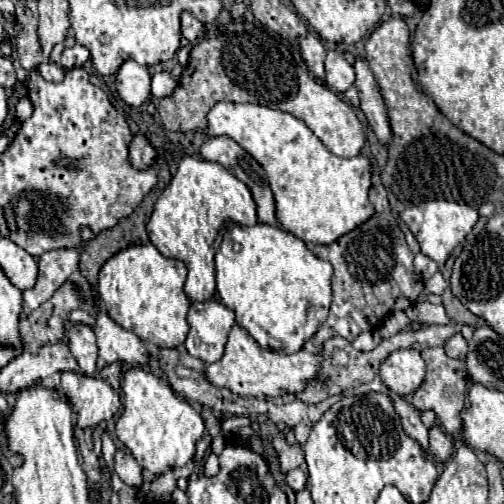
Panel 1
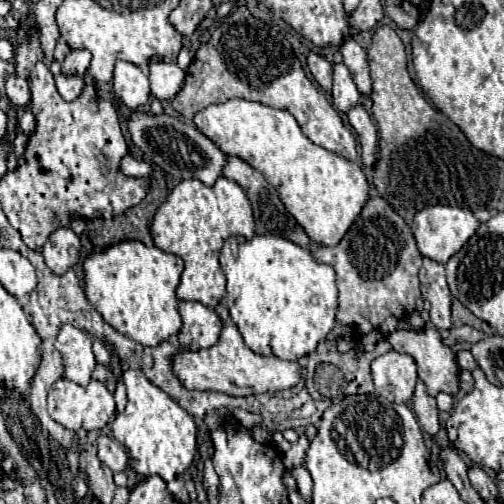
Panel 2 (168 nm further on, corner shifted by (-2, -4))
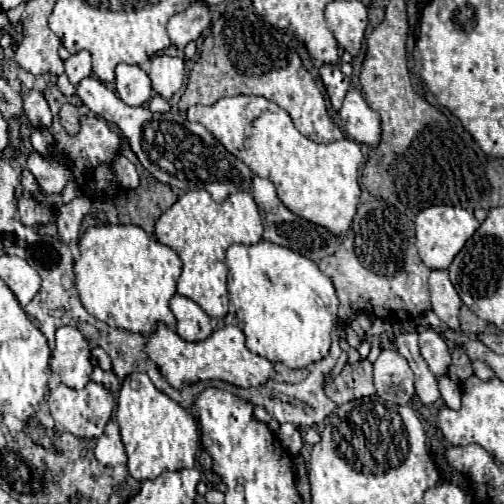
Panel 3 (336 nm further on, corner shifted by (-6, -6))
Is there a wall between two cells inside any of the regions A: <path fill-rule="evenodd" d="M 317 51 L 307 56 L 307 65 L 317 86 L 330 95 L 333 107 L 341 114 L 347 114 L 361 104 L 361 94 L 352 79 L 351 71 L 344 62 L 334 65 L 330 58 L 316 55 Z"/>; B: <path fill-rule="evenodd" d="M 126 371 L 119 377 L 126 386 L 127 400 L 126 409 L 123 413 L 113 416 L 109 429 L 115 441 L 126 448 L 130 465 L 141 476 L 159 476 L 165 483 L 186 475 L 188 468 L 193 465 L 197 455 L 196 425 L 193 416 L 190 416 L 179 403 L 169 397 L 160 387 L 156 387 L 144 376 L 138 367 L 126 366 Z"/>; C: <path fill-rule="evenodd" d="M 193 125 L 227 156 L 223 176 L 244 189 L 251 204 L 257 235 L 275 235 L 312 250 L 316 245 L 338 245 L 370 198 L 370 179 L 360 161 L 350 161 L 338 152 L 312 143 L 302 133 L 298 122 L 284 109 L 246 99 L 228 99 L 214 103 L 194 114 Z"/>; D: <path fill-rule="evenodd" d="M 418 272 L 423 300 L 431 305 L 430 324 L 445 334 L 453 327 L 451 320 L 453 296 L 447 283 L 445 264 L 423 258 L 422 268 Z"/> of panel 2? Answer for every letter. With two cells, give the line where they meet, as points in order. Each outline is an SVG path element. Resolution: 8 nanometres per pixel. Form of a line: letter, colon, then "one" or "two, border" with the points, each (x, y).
A: two, border (333, 64), (332, 79), (330, 94)
B: one
C: two, border (227, 156), (238, 156), (245, 160), (275, 188), (287, 212), (304, 229), (314, 246)
D: one

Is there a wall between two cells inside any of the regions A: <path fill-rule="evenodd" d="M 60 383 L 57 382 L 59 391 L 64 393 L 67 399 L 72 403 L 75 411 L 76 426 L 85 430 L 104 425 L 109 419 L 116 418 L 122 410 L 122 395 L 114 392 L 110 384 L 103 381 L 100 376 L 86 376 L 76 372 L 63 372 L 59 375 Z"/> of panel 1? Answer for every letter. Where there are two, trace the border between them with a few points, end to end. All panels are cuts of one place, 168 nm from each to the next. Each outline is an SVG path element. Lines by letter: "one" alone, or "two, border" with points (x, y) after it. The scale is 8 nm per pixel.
A: one

